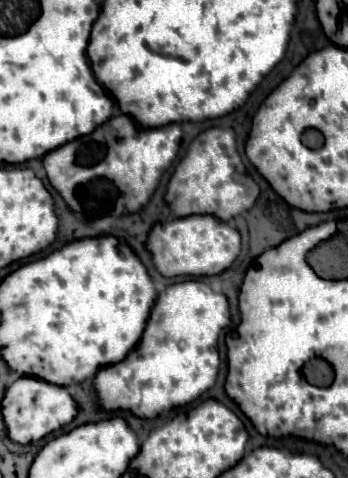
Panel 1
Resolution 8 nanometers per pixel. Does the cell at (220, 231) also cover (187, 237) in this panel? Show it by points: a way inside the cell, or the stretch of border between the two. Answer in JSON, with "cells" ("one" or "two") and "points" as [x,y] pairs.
{"cells":"one","points":[[204,241]]}

